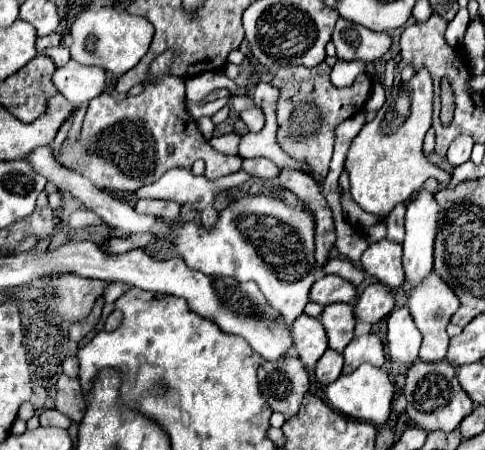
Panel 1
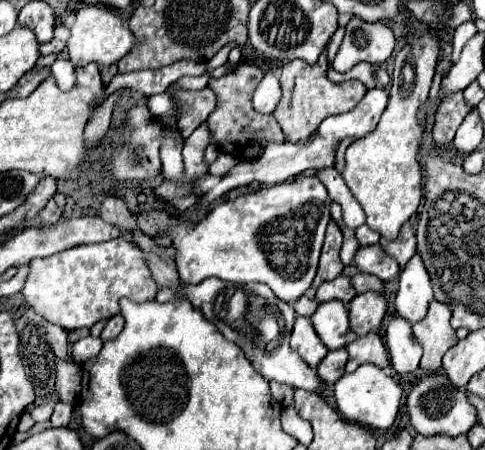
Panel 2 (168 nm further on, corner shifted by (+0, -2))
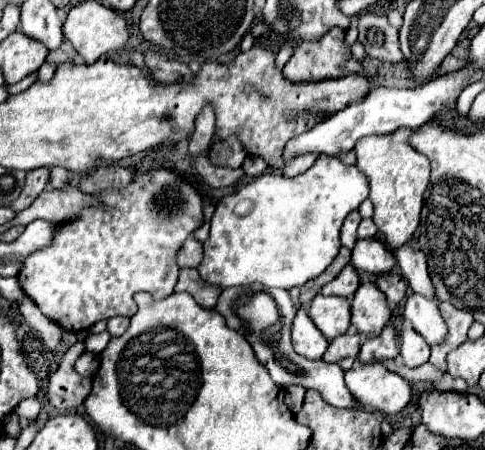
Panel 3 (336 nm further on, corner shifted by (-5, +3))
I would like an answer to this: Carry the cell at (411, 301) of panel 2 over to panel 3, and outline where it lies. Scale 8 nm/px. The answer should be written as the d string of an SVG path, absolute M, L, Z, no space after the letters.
M411 294L403 312L405 320L419 332L427 344L441 344L447 336L447 324L439 314L437 302L429 302L429 298L421 298L419 294Z

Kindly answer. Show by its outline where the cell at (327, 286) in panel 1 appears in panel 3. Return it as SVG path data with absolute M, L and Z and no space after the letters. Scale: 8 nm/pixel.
M347 264L333 282L329 282L329 284L323 286L321 294L325 294L325 296L343 296L343 298L351 300L357 288L359 288L357 270L351 264Z

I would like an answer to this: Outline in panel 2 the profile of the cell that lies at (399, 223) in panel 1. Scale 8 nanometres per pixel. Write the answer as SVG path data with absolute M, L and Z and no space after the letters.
M404 223L396 239L380 239L380 245L384 247L384 251L388 251L388 255L392 255L400 263L400 267L404 267L404 263L408 263L408 259L416 253L416 235L412 225Z

